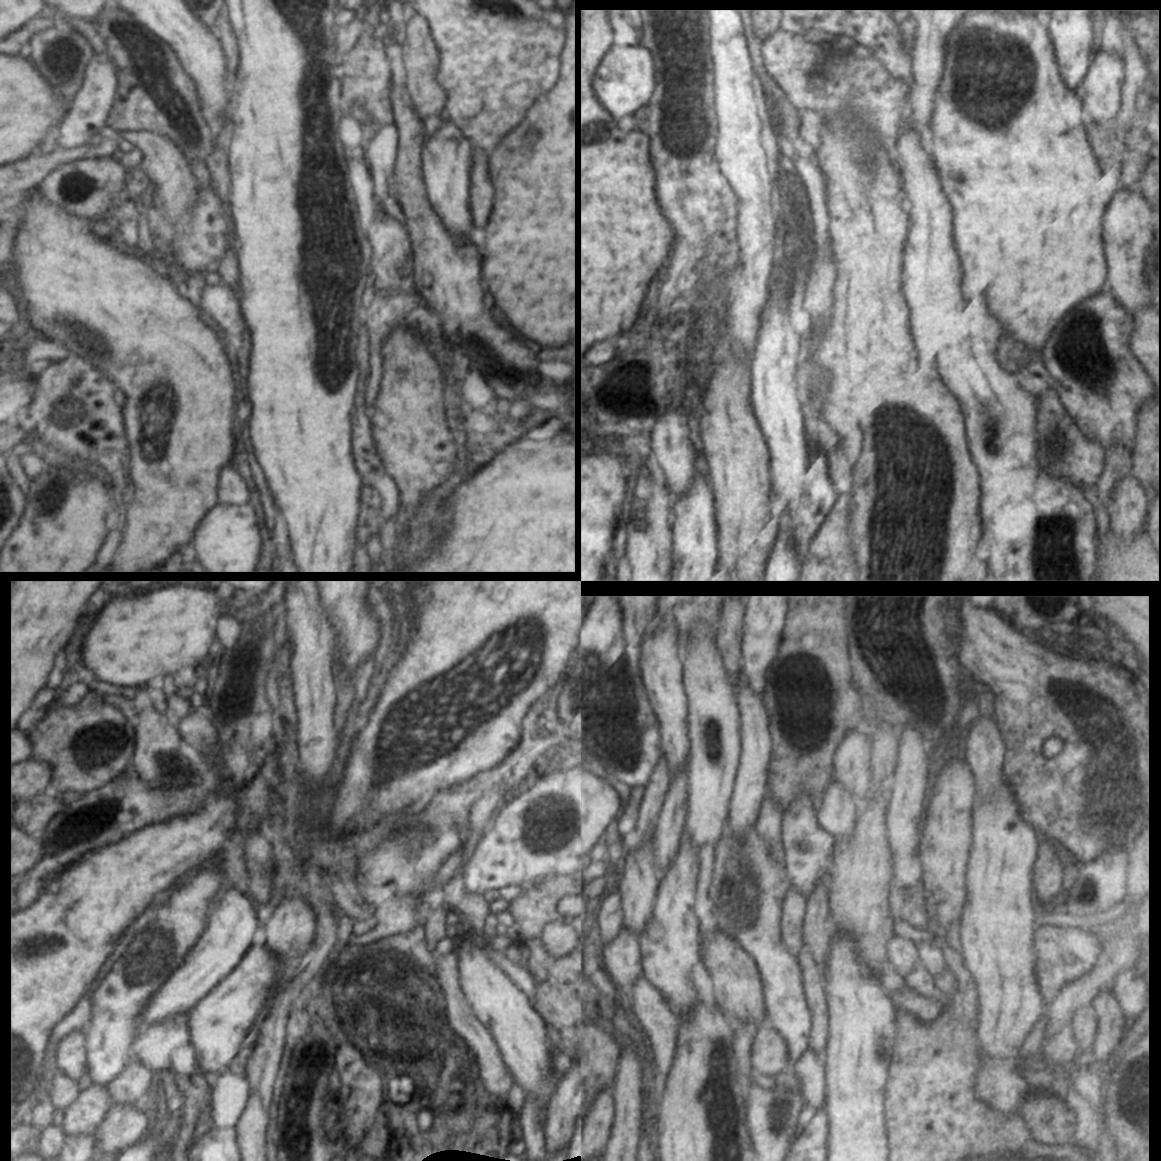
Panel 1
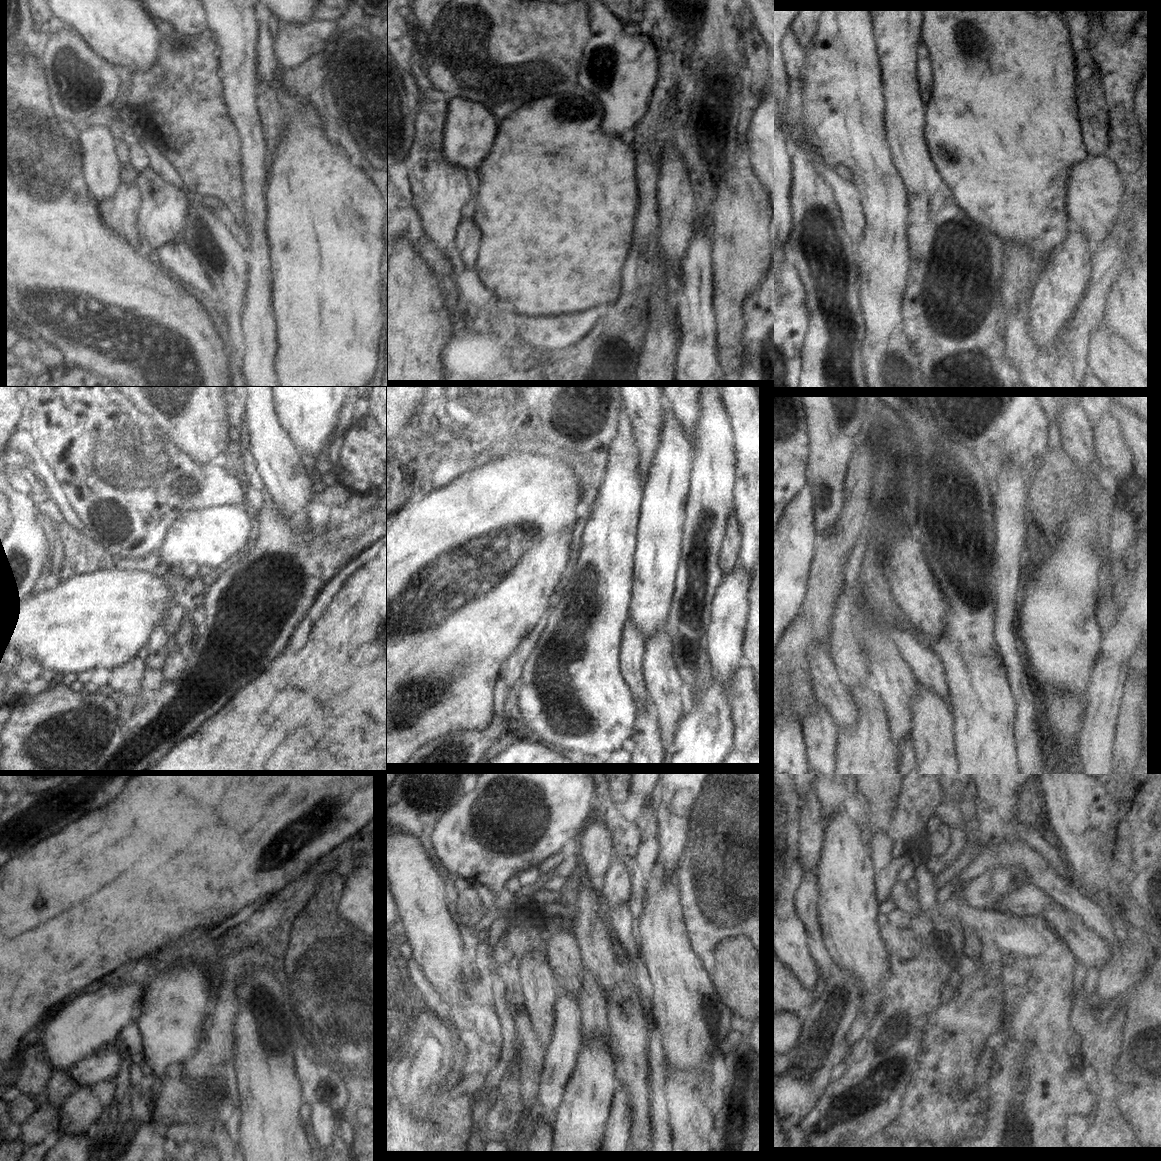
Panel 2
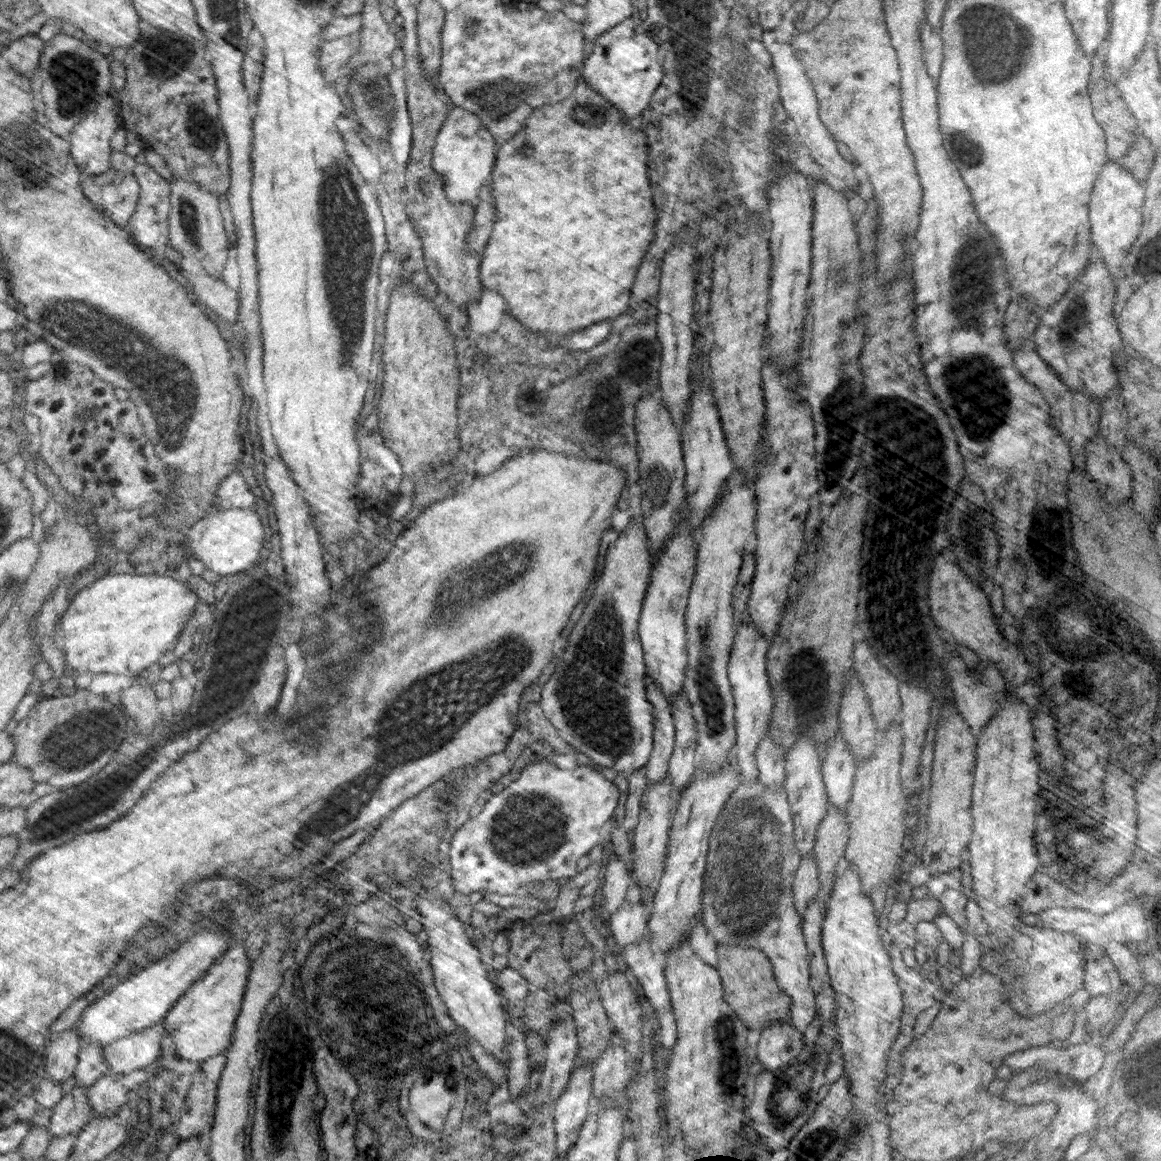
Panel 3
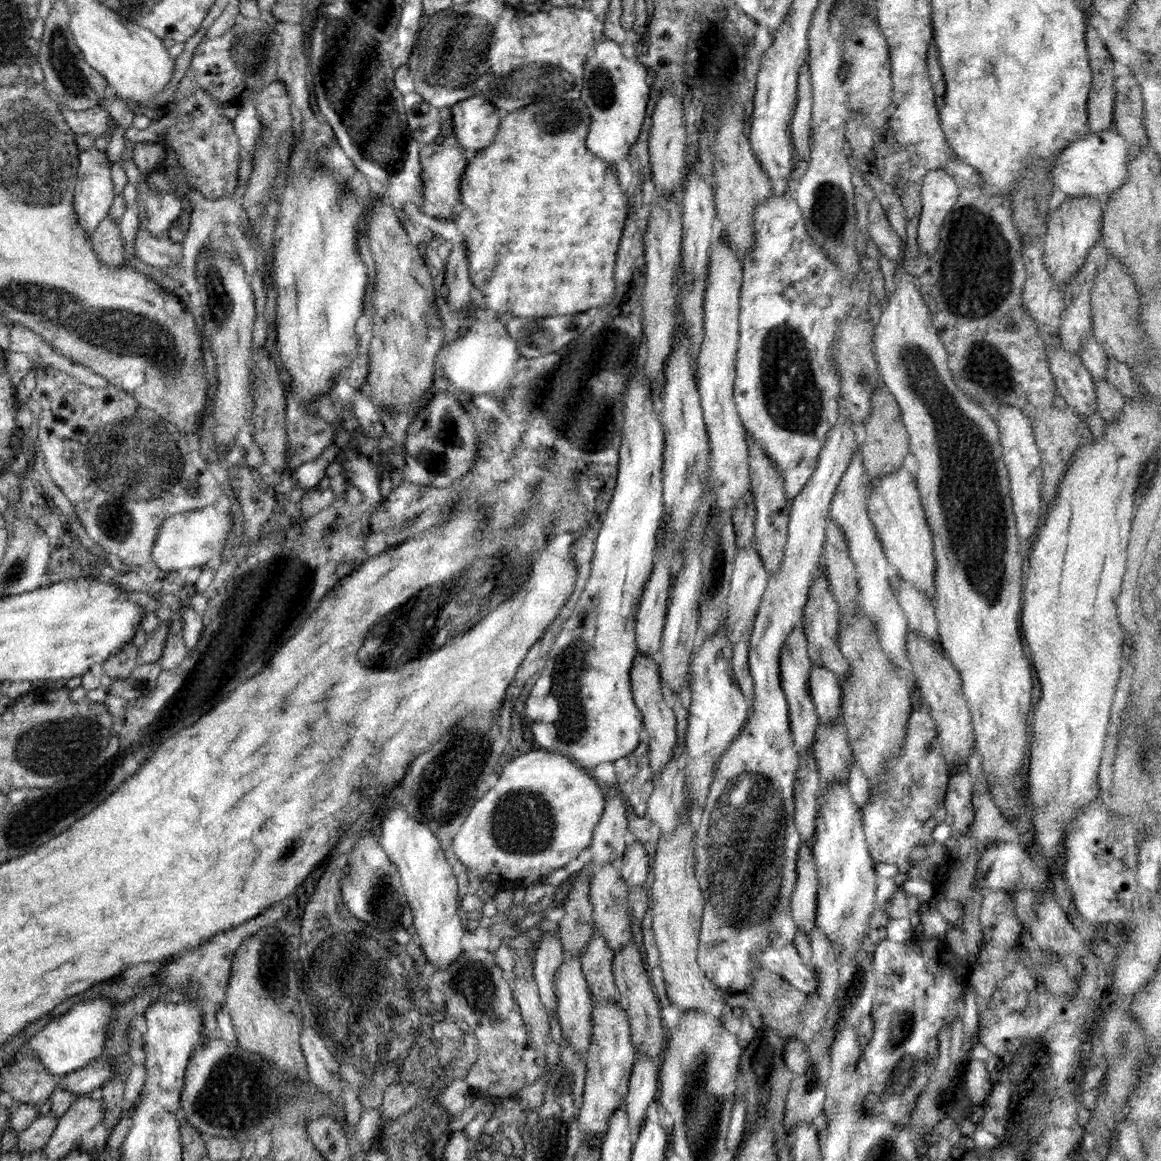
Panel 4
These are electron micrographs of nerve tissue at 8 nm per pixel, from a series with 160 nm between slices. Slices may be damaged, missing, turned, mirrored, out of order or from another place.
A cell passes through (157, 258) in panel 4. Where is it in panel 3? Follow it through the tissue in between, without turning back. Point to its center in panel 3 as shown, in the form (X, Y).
(215, 295)

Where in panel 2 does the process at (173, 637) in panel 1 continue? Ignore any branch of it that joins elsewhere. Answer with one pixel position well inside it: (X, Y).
(102, 619)

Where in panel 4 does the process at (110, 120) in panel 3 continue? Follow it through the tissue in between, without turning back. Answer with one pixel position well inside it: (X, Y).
(94, 195)

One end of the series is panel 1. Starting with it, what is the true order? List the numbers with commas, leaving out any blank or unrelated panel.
1, 3, 2, 4

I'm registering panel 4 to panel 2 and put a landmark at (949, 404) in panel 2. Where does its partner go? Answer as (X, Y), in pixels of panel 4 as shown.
(964, 394)

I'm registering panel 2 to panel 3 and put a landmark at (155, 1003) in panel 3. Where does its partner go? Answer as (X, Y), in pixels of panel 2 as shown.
(141, 1005)

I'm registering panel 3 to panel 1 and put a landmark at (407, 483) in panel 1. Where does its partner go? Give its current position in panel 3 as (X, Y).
(422, 484)

